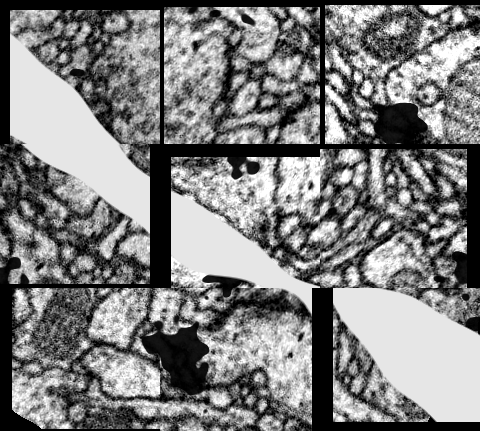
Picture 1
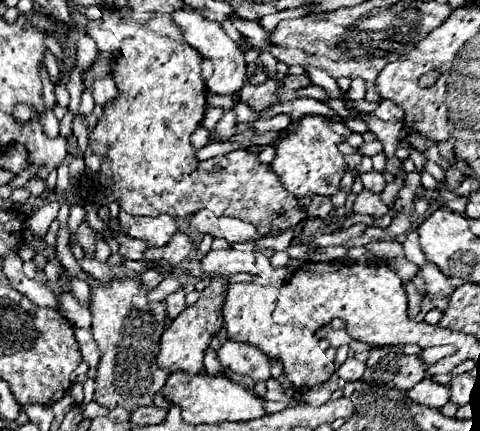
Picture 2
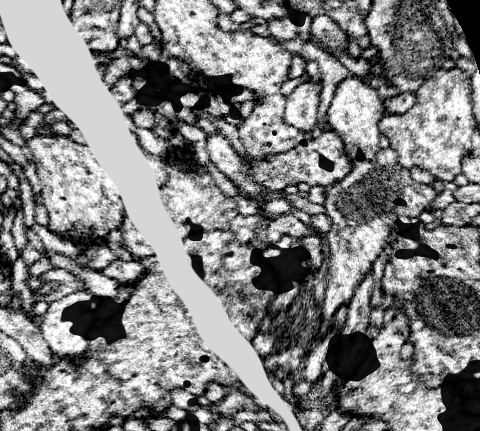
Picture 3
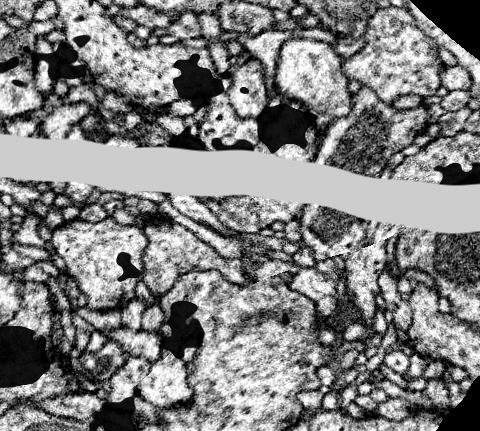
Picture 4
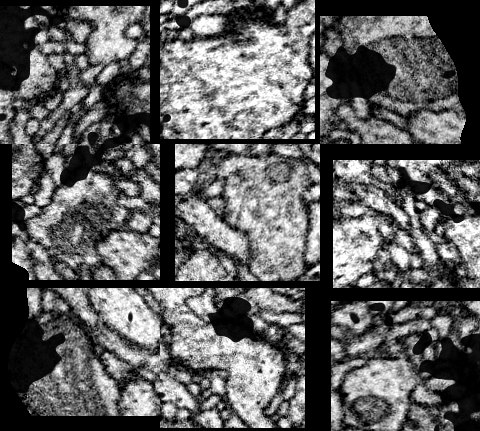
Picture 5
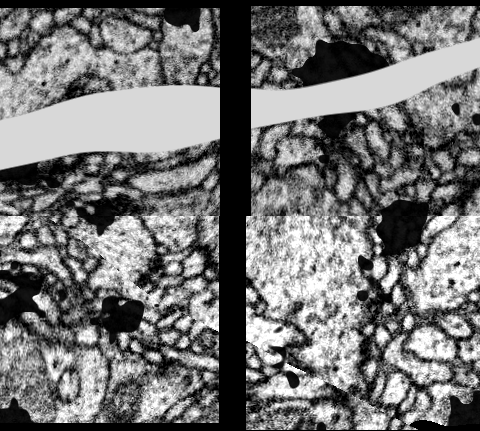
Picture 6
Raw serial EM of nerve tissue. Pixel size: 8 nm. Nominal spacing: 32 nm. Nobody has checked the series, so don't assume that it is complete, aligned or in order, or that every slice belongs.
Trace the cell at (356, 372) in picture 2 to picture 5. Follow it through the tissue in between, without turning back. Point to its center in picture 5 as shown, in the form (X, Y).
(211, 419)

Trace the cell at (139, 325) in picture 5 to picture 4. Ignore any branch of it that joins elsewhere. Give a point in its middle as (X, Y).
(314, 72)

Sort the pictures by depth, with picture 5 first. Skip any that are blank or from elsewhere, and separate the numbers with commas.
5, 2, 1, 6, 3, 4

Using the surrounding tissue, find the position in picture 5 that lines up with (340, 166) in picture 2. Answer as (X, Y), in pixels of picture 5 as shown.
(363, 273)

